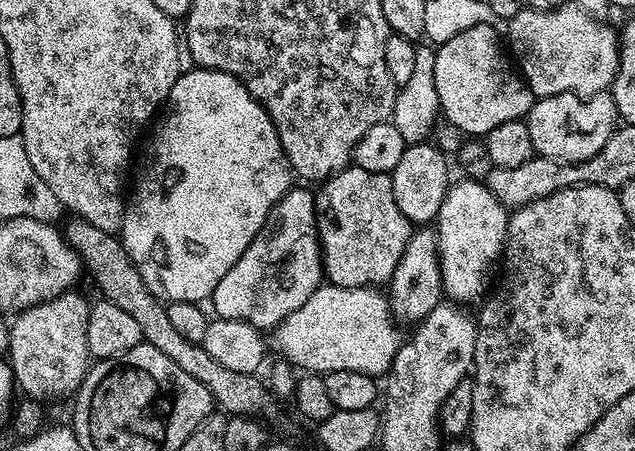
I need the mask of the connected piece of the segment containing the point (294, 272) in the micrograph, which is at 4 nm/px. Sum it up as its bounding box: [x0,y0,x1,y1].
[211,187,323,331]

